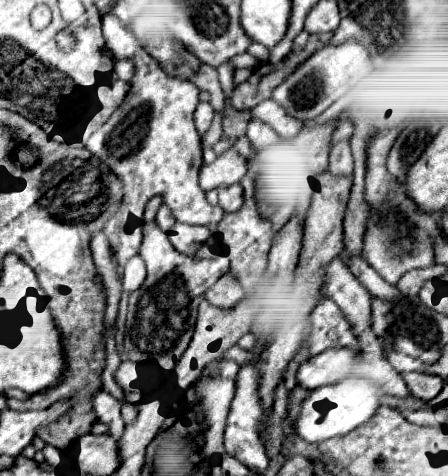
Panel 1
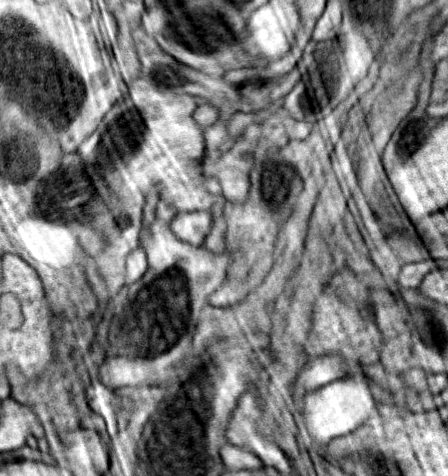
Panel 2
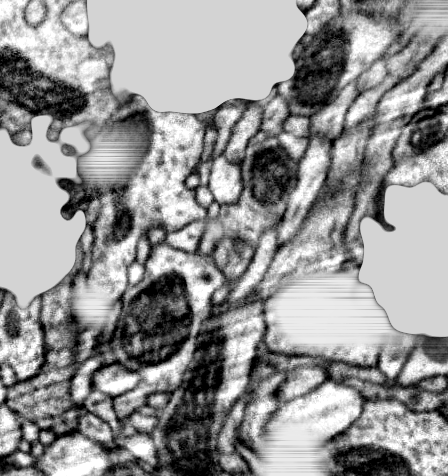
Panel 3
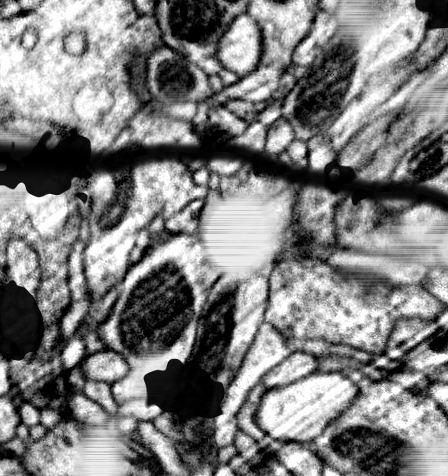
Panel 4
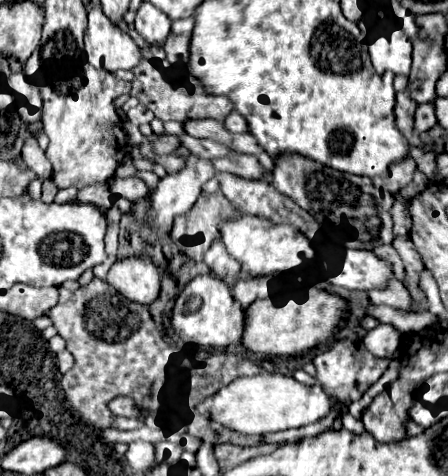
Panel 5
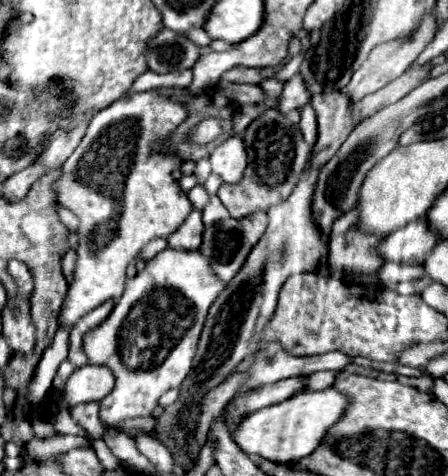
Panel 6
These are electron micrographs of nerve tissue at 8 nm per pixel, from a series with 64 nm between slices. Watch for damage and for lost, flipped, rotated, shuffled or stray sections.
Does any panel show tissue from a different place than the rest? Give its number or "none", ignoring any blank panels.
5

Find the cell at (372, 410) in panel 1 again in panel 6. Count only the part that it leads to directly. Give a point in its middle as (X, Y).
(289, 432)

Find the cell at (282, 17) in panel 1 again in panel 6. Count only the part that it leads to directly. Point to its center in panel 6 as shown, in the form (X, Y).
(240, 13)

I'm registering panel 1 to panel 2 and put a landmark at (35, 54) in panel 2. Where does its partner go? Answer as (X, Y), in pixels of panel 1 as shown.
(32, 77)

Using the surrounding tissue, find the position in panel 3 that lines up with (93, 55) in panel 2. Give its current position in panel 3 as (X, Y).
(96, 64)

